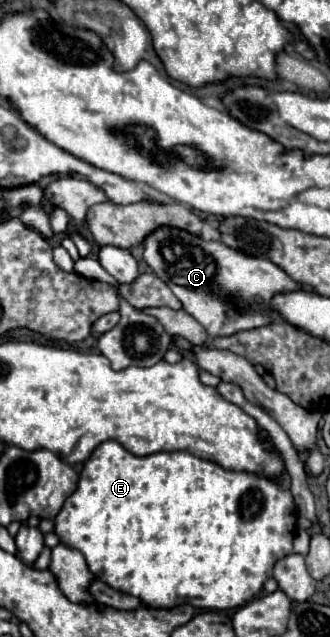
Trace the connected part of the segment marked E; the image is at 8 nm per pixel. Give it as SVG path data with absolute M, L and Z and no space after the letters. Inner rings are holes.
M105 441L101 443L95 453L87 459L77 491L65 501L63 509L55 517L55 533L59 535L63 545L69 545L73 549L79 549L89 569L95 573L97 579L105 581L107 585L115 589L123 589L123 593L131 593L139 597L147 607L171 607L171 605L193 605L197 609L213 609L213 611L229 611L245 605L253 597L257 597L263 591L265 579L273 575L273 567L279 559L293 553L293 535L297 529L297 513L295 503L291 495L291 477L289 473L283 473L279 481L271 481L269 477L261 477L257 473L247 471L231 471L223 469L221 465L213 461L205 461L201 457L191 455L189 451L171 451L171 453L153 453L145 457L137 457L123 449L117 441Z

